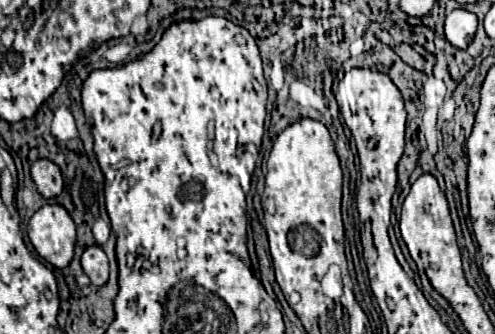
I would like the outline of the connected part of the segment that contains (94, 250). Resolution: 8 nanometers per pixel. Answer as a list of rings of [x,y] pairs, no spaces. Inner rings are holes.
[[[90,246],[82,254],[82,270],[94,286],[102,286],[108,280],[108,258],[100,246]]]

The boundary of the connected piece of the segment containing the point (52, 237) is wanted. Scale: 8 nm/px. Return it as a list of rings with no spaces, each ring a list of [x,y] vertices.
[[[44,204],[28,222],[28,238],[46,262],[64,268],[74,256],[76,226],[64,206]]]

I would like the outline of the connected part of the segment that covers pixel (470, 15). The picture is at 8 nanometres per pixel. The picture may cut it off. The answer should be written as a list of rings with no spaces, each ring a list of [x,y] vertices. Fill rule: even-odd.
[[[464,8],[452,10],[446,16],[446,38],[452,46],[464,50],[476,34],[476,26],[478,26],[478,18],[474,12],[468,12]]]

